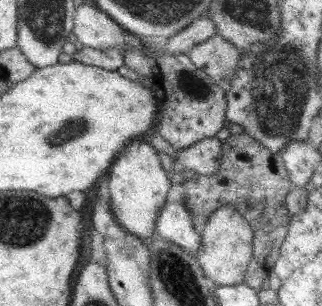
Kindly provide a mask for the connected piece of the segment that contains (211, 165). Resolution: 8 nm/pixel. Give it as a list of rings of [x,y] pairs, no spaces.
[[[216,137],[201,139],[176,151],[175,160],[173,160],[173,170],[177,173],[181,169],[193,171],[195,174],[209,175],[217,172],[219,160],[221,160],[222,142]]]

